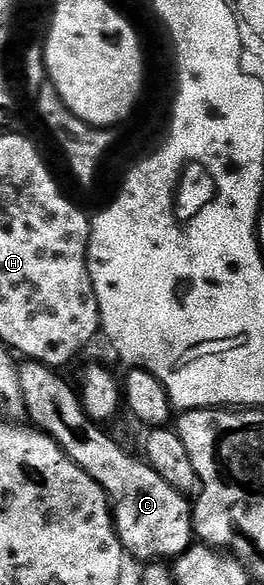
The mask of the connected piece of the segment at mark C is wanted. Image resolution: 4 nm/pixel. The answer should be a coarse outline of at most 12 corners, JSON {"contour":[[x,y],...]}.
{"contour":[[18,365],[26,419],[107,496],[123,551],[171,562],[193,504],[127,456],[80,393]]}

